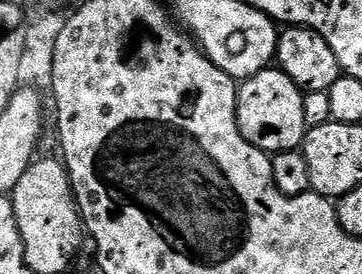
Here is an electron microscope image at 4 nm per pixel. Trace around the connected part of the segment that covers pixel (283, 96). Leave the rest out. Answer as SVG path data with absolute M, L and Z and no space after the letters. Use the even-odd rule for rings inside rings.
M267 69L256 73L250 79L241 80L238 89L238 128L240 133L256 149L267 153L279 151L296 151L301 148L308 130L304 119L304 92L280 69Z

